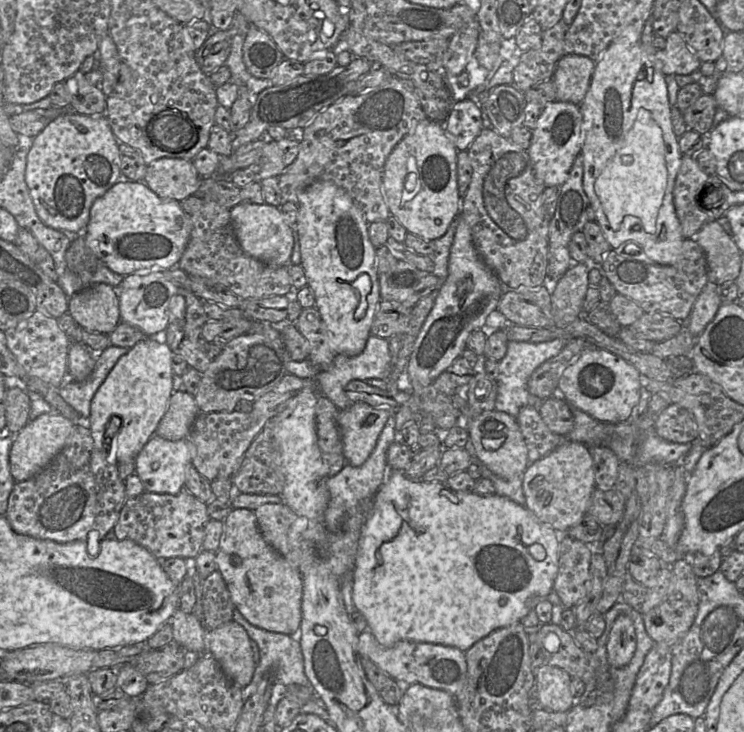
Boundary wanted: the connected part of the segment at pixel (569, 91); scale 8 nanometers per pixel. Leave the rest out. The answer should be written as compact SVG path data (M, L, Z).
M568 54L557 63L553 83L556 100L580 105L589 89L595 62L590 58Z

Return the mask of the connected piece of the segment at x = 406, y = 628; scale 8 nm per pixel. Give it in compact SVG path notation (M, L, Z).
M392 470L385 483L374 495L368 517L361 529L352 598L355 608L365 617L368 629L376 641L391 647L401 641L425 642L460 649L465 652L473 644L492 632L520 622L536 604L547 600L559 569L560 534L551 526L542 523L526 506L498 494L481 496L475 492L451 489L447 483L428 483L409 479L404 471Z

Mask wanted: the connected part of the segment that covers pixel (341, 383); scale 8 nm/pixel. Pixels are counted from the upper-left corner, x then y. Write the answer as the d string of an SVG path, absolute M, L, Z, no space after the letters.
M370 335L362 353L357 356L336 355L332 364L325 370L319 370L308 360L300 362L288 360L285 368L288 374L292 374L300 379L312 379L315 381L320 396L324 396L332 401L339 410L345 410L352 404L345 394L345 387L350 381L385 380L390 376L391 356L388 340Z

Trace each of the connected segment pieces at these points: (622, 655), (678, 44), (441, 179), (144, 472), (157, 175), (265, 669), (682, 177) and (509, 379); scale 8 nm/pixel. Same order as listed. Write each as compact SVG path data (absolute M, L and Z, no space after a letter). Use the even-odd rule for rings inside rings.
M620 615L614 621L607 639L607 660L611 667L629 664L636 649L636 633L632 620Z
M672 32L665 39L665 48L656 51L659 68L665 76L689 75L699 70L701 61L692 52L679 32Z
M424 120L404 136L386 159L382 172L382 190L391 216L394 216L408 233L431 241L442 237L459 215L457 185L457 153L441 122Z
M154 434L135 458L135 473L146 492L176 495L185 488L188 468L192 465L193 445L187 438L170 441Z
M161 158L148 165L143 182L163 199L182 201L196 193L200 180L192 161Z
M235 608L233 621L237 622L247 631L250 639L258 645L260 661L256 666L251 682L242 689L243 701L247 701L257 690L260 682L268 674L273 674L277 693L288 686L309 686L309 680L304 672L304 659L299 642L299 632L295 636L270 632L250 624Z
M682 156L673 197L685 239L694 239L698 231L710 221L711 211L700 200L700 194L706 191L708 177L694 157Z
M557 338L539 343L508 341L506 355L499 361L499 373L496 381L497 396L494 410L505 412L516 418L522 407L540 407L542 400L529 392L527 386L528 379L546 360L560 353L566 340Z

